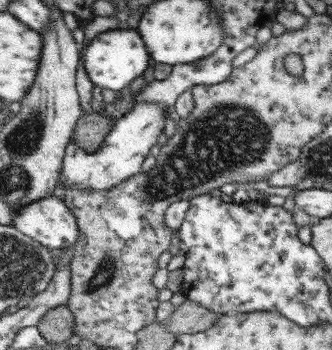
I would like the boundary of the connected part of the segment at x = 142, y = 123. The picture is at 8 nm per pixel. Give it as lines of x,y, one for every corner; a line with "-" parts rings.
134,103
132,110
122,116
117,126
106,136
106,141
100,150
91,153
95,154
94,157
88,157
90,153
82,150
76,138
72,137
72,141
66,149
66,155
64,155
62,169
60,169
62,173
60,195
64,190
68,190
68,187
107,192
109,189
117,187
119,183
142,173
142,165
144,165
148,153
152,151
152,147
158,143
158,137
162,135
166,119
176,120
176,116
174,108
170,109
170,106

